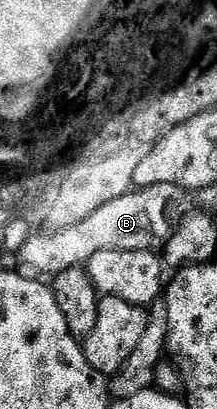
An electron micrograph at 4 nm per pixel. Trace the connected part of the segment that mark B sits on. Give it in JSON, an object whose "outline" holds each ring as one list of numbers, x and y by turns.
{"outline":[[163,187,131,189,76,225,49,230,48,235,33,233,23,240,21,247,24,248,20,251,20,259,29,267,29,272,39,273,41,276,48,275,44,277,55,277,71,267,84,267,92,260,94,253,146,251,155,248,156,235,162,234,168,227,167,221,163,219,163,215,168,211,167,205,164,204,164,195,166,191]]}

